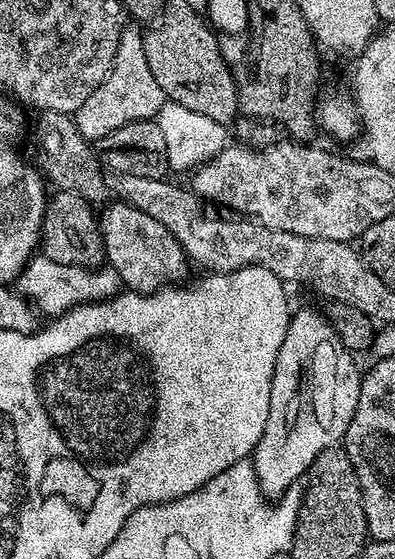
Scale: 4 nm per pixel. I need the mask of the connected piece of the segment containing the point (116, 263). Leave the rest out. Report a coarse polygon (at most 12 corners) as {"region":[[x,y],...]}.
{"region":[[109,202],[107,266],[141,295],[179,284],[190,260],[150,213]]}

